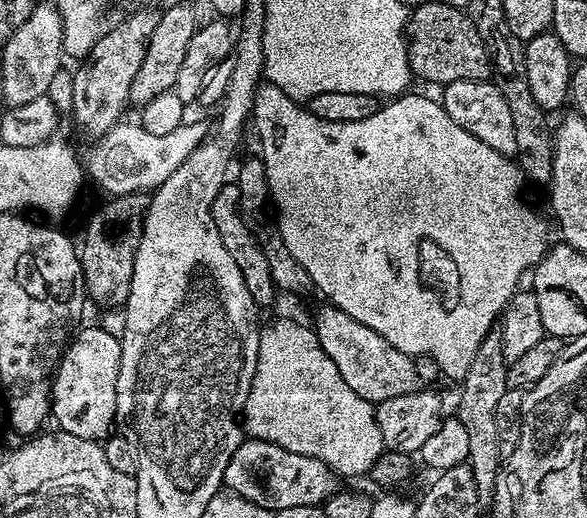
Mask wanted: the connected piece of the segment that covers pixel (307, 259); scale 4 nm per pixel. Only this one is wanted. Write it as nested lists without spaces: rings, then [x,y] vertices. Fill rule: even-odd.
[[[262,83],[257,86],[257,90],[255,91],[251,125],[252,128],[253,125],[257,128],[257,137],[261,140],[259,156],[261,162],[265,164],[265,178],[269,180],[269,195],[272,208],[274,210],[277,208],[277,213],[275,212],[277,230],[281,232],[283,243],[287,243],[287,251],[291,251],[291,255],[295,255],[295,259],[299,261],[299,267],[303,267],[303,271],[307,271],[312,288],[314,290],[317,288],[318,291],[325,296],[322,298],[324,298],[328,304],[334,305],[336,309],[342,309],[347,315],[351,315],[351,319],[359,319],[359,323],[363,323],[366,327],[371,327],[371,331],[375,331],[379,335],[383,335],[383,339],[387,339],[387,343],[391,343],[391,347],[399,347],[399,351],[409,354],[412,358],[431,355],[431,359],[435,359],[435,363],[439,363],[442,374],[449,375],[449,372],[460,374],[467,367],[471,367],[471,359],[475,359],[475,351],[479,351],[483,339],[498,322],[499,316],[504,314],[507,303],[513,298],[513,294],[518,292],[520,285],[517,284],[520,283],[521,276],[523,276],[525,272],[526,276],[530,270],[540,263],[542,257],[545,256],[547,252],[547,244],[545,245],[545,225],[537,218],[536,211],[521,198],[521,181],[523,182],[523,174],[521,170],[517,168],[516,160],[507,158],[499,151],[495,151],[495,147],[487,147],[487,143],[483,143],[481,139],[475,139],[475,135],[471,135],[471,131],[467,131],[459,122],[451,119],[451,115],[440,100],[432,101],[429,97],[420,97],[419,94],[413,92],[414,91],[409,91],[400,97],[386,100],[374,113],[367,115],[367,119],[359,119],[355,123],[331,123],[330,121],[319,120],[304,104],[298,103],[294,98],[288,97],[279,87]]]

